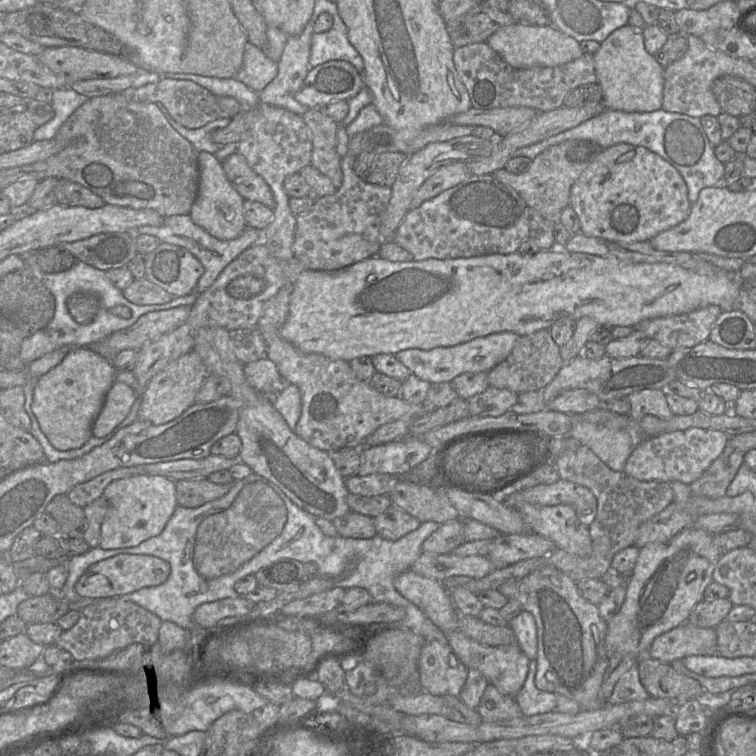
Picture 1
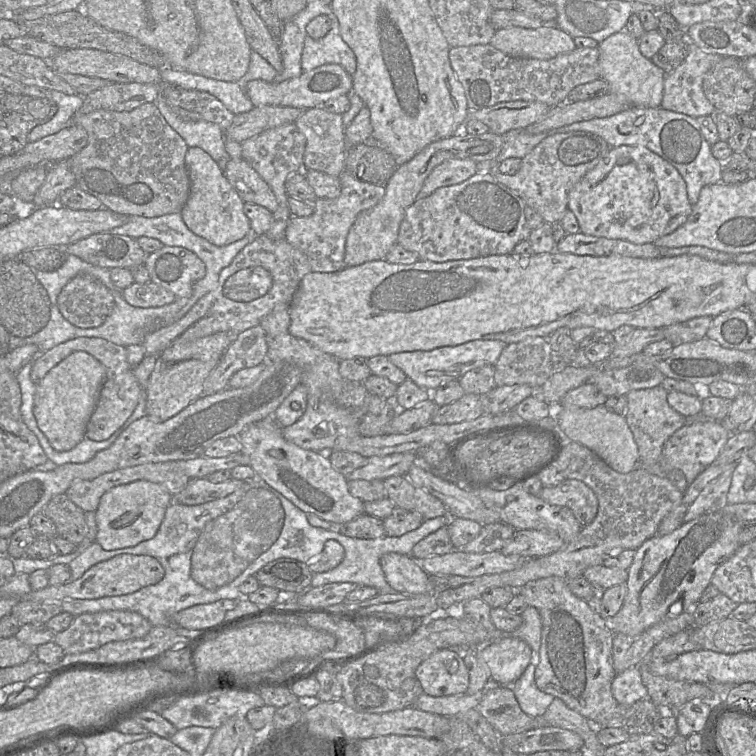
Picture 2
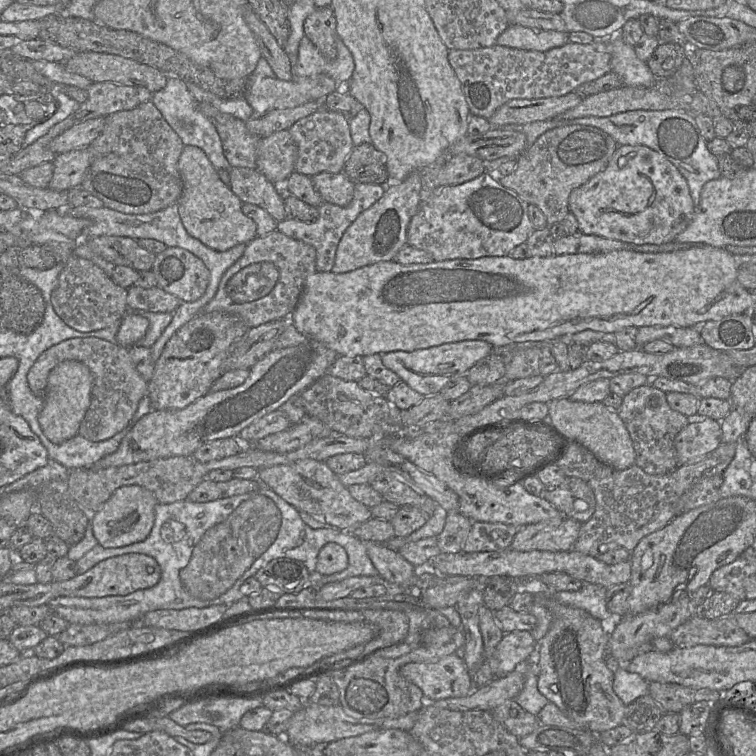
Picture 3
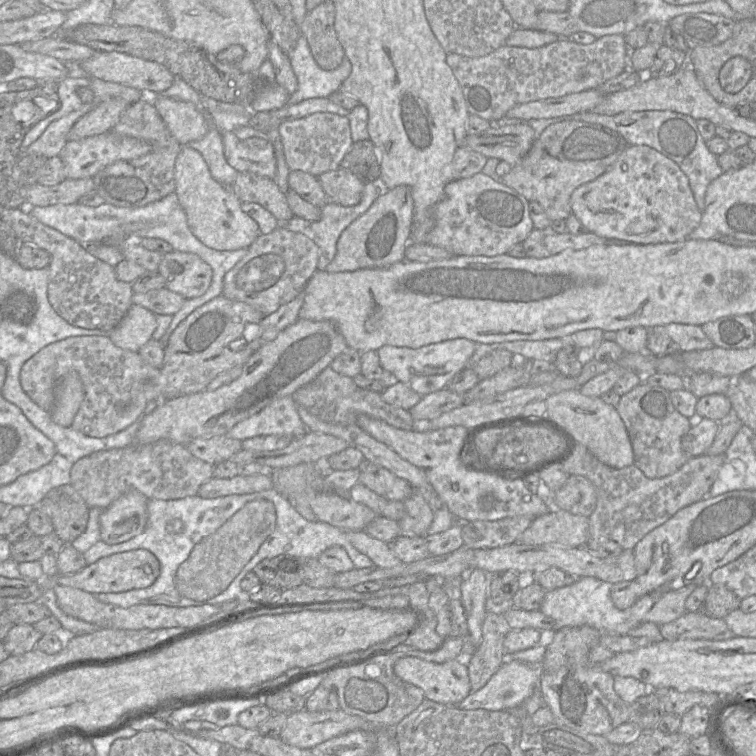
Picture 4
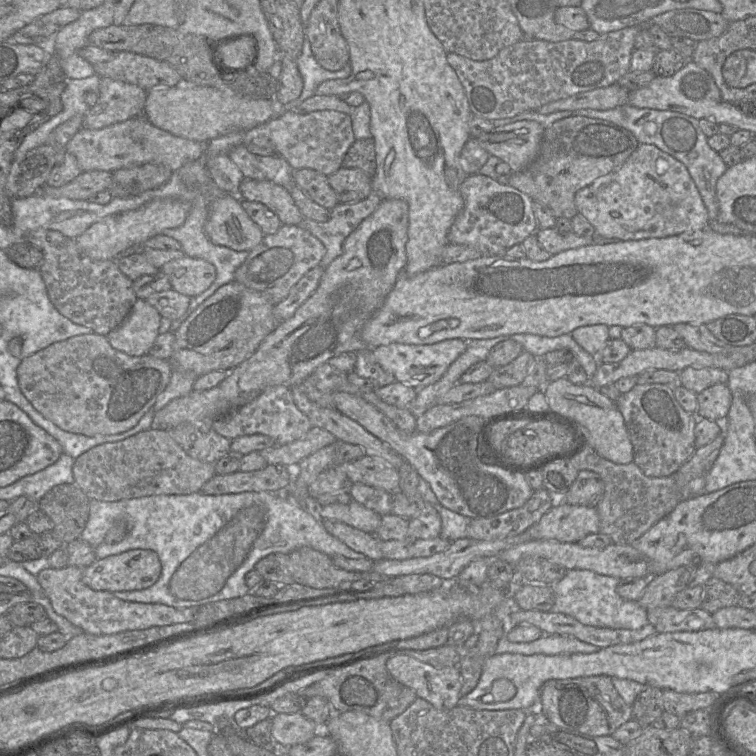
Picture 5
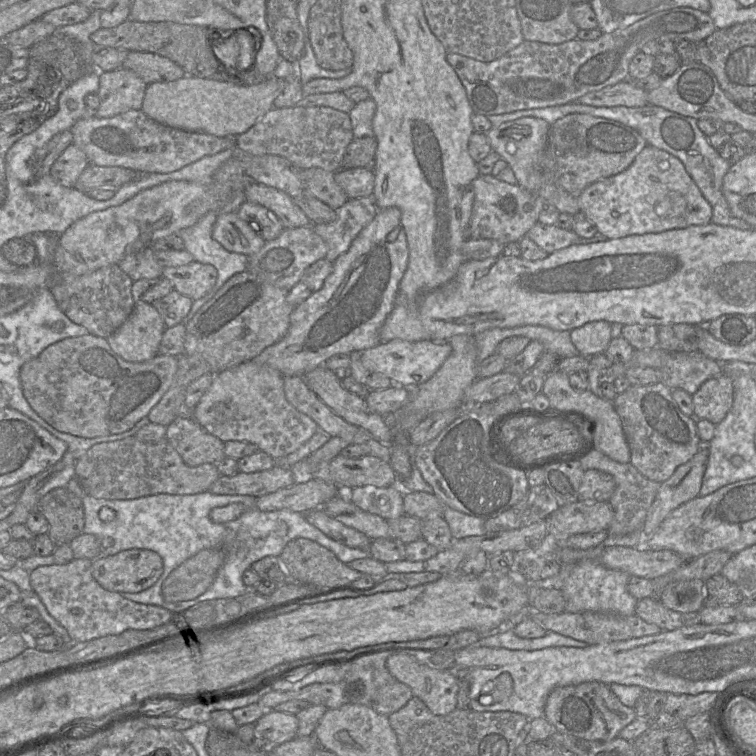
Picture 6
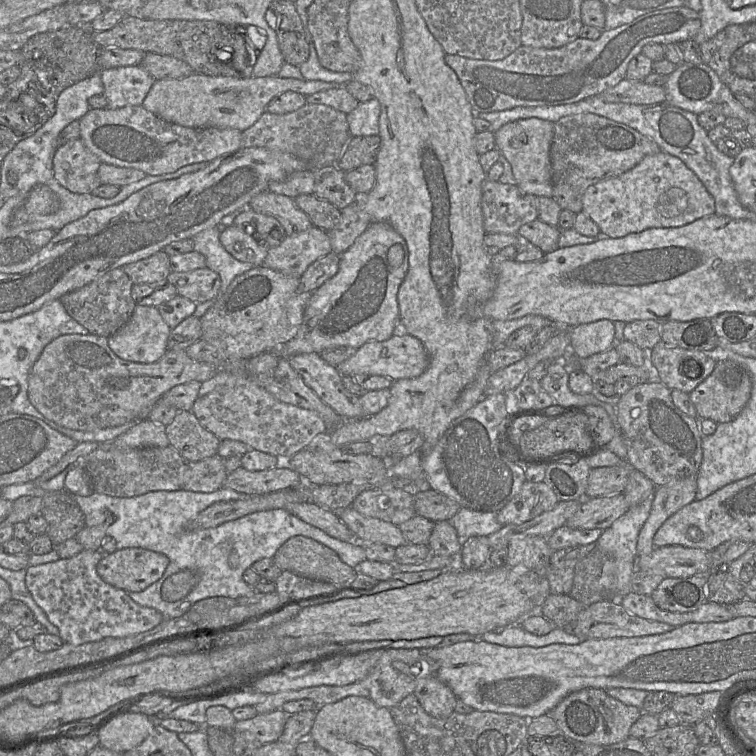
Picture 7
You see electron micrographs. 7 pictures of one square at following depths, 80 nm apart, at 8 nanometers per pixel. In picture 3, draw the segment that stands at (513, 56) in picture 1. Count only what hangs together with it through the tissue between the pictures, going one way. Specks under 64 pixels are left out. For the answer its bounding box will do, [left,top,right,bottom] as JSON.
[496,25,569,52]

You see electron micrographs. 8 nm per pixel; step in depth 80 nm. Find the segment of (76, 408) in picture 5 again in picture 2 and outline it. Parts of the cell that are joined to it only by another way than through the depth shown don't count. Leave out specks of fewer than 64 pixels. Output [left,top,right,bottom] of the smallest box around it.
[30,337,143,441]

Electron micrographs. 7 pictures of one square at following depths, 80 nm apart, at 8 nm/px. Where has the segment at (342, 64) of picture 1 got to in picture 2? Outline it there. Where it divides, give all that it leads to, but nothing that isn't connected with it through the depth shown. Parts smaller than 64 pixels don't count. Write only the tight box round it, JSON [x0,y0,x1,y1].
[244,64,352,110]

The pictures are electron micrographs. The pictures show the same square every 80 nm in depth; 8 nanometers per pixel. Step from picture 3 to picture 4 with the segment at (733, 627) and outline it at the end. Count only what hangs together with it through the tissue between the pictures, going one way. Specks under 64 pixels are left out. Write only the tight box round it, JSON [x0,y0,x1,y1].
[659,611,735,641]

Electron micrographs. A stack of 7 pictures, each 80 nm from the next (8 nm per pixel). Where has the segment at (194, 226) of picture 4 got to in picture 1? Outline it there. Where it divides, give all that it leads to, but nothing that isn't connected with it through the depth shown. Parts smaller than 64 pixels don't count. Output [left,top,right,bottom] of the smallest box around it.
[189,151,247,240]

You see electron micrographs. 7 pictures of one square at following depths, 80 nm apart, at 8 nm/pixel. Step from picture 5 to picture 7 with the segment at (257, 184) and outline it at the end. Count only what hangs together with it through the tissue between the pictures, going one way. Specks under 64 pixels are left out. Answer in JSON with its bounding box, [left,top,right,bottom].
[248,189,313,236]

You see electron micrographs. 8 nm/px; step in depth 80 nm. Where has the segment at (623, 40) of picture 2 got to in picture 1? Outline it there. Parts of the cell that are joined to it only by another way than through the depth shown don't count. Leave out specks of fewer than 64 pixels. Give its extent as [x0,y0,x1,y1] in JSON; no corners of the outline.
[593,24,664,112]

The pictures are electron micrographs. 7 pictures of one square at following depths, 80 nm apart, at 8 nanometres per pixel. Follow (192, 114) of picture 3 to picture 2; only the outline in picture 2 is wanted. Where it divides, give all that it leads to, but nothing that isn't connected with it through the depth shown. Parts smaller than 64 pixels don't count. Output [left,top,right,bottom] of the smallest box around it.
[152,94,229,163]

